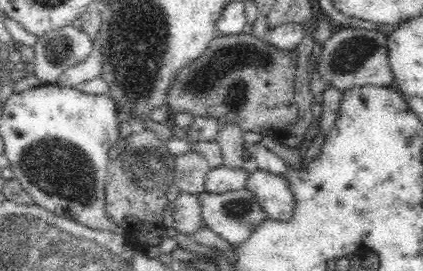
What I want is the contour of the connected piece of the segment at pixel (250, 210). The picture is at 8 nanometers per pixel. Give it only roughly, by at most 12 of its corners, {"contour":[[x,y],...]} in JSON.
{"contour":[[249,190],[199,194],[207,228],[236,246],[269,216]]}

